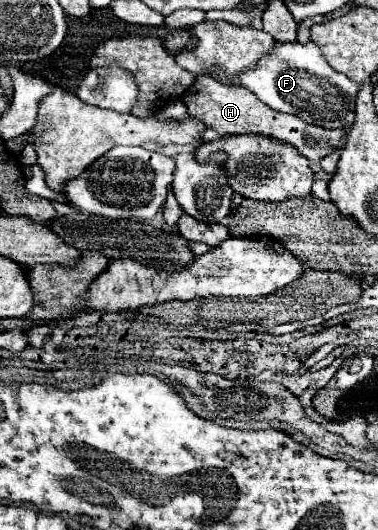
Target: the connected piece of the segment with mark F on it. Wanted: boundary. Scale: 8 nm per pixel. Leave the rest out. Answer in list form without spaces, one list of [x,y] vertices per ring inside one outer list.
[[[276,43],[270,55],[262,55],[258,67],[244,71],[234,83],[254,91],[262,103],[268,103],[280,113],[290,113],[306,123],[326,129],[344,129],[354,123],[354,99],[358,85],[346,75],[334,71],[314,43]]]

